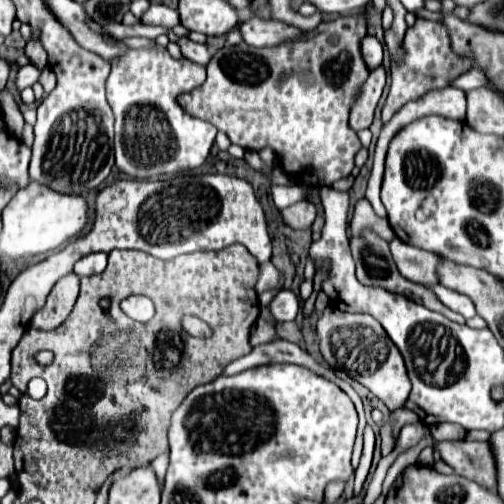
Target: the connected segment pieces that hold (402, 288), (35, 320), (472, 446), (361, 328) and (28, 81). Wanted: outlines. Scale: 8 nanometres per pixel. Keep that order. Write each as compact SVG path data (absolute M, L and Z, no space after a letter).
M362 230L360 236L352 236L352 238L350 238L350 250L352 250L352 258L354 258L354 262L356 262L356 276L358 276L358 280L360 280L362 284L384 286L386 290L390 290L390 292L394 292L394 294L402 294L402 296L406 296L406 298L410 298L410 300L414 300L414 302L418 302L418 304L422 304L422 306L434 310L434 312L444 314L446 318L450 318L450 320L454 320L454 322L458 322L458 324L464 324L464 318L462 318L460 314L452 312L450 308L446 308L446 306L434 296L432 290L428 290L426 286L420 286L420 284L416 284L416 282L406 280L406 278L398 272L398 268L396 268L396 264L394 264L394 260L392 260L388 242L386 242L384 238L380 238L376 232L372 232L372 230Z
M74 272L60 278L60 282L56 282L52 292L48 294L46 306L40 308L32 316L30 326L36 328L36 330L58 328L66 320L66 316L70 314L76 298L78 298L78 290L80 290L80 278Z
M438 442L436 448L446 464L454 468L458 476L464 476L488 490L496 490L496 464L488 442Z
M328 306L318 318L320 352L324 360L338 370L344 370L350 378L364 384L374 396L378 396L388 410L404 406L410 394L410 380L400 350L388 338L380 322L368 314L342 312L336 306Z
M26 64L22 68L18 68L16 72L16 88L18 90L24 90L26 86L32 86L38 82L38 76L40 76L40 70L34 68L32 64Z

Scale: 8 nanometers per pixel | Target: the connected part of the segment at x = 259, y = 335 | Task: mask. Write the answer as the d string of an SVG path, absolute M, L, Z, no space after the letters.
M258 318L258 322L256 322L254 328L252 328L250 344L252 344L252 346L258 346L258 344L264 344L264 342L274 340L274 336L276 336L276 326L274 326L274 322L268 322L268 320Z

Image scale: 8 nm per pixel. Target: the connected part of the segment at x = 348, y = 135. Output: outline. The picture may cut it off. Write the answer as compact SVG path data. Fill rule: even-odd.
M360 12L320 22L318 28L306 32L302 38L274 48L254 48L248 44L224 46L210 58L206 82L180 96L178 102L188 114L212 122L218 130L226 132L232 144L252 150L270 146L278 154L284 172L304 178L306 184L312 186L332 186L332 182L352 172L354 156L362 148L356 132L348 126L348 114L370 74L358 48L360 40L366 36L366 18L366 12Z

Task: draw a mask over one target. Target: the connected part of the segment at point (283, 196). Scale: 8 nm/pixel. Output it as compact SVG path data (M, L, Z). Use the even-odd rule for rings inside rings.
M272 182L272 200L276 204L278 210L286 208L286 206L292 206L294 202L302 200L302 190L296 186L296 184L286 184L286 186L280 186L280 184L274 184Z

